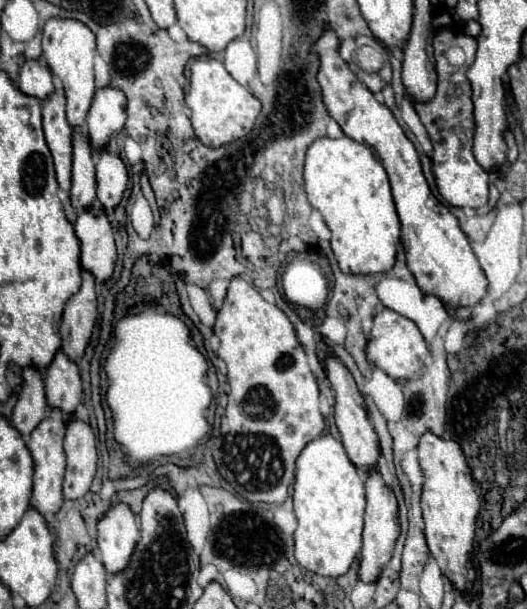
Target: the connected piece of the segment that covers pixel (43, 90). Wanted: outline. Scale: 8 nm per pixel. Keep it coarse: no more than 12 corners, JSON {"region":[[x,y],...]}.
{"region":[[40,60],[20,70],[20,92],[44,102],[54,92],[52,74]]}

